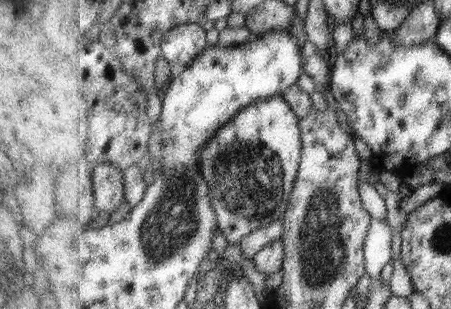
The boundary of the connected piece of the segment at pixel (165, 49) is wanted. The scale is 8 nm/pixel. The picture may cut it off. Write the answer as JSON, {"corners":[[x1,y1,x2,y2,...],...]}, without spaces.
{"corners":[[182,23,168,31,162,39,160,55,170,64,191,64,207,48,207,28,199,23]]}

